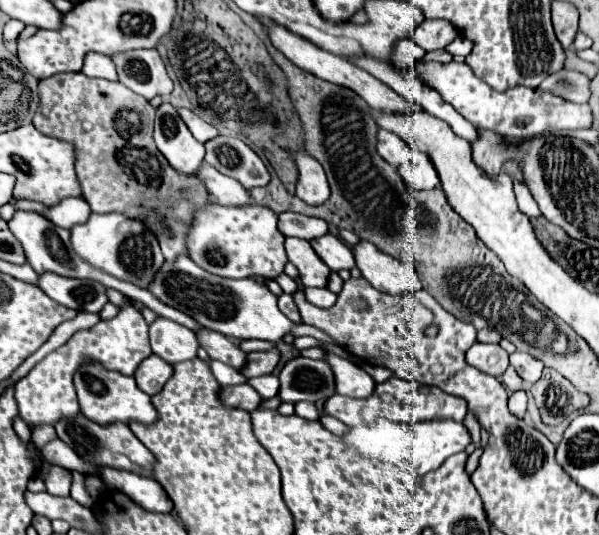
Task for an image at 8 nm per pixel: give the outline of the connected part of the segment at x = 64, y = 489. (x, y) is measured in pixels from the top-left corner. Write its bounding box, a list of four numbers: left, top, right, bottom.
[45,466,73,497]

